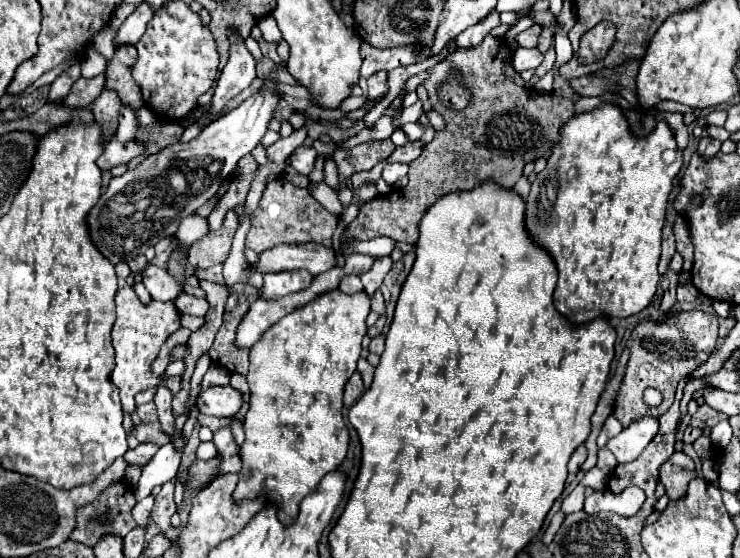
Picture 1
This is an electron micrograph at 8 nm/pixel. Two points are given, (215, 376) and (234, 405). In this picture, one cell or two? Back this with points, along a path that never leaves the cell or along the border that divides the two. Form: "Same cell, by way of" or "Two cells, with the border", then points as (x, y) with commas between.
Two cells, with the border (198, 399), (203, 391), (206, 391), (211, 387), (223, 387), (223, 385), (229, 385)

